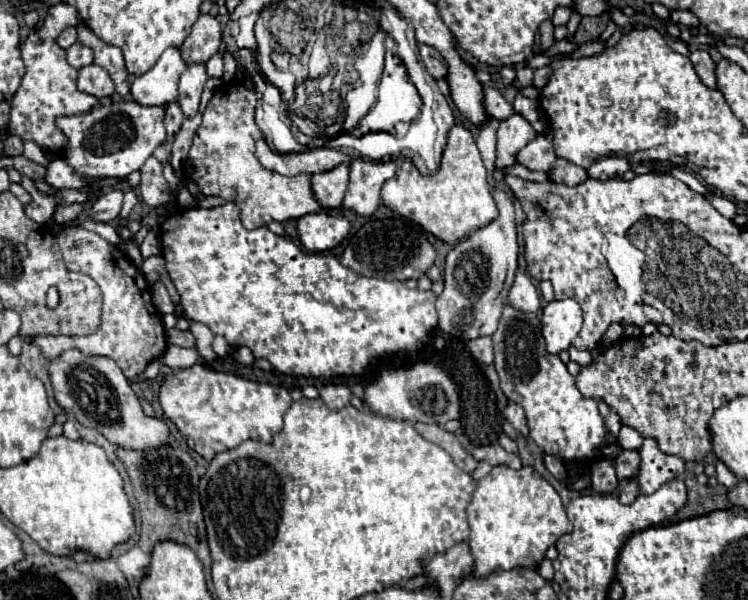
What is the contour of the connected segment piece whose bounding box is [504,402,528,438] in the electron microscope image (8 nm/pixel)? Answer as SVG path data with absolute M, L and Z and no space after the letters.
M510 402L508 406L506 406L506 410L504 410L504 416L506 416L506 420L524 436L524 438L528 438L528 424L526 424L526 414L524 414L524 410L518 406L518 404L514 404L514 402Z

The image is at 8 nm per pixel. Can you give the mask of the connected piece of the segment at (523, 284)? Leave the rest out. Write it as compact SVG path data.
M516 272L516 280L514 280L510 294L508 294L508 304L514 306L516 310L522 310L522 312L530 312L530 314L540 312L538 290L534 286L534 280L528 274Z

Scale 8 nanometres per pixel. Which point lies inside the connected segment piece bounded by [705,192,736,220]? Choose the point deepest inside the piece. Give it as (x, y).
(728, 209)

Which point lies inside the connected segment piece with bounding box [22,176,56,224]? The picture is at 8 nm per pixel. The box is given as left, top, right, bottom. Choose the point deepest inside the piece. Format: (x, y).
(42, 207)

